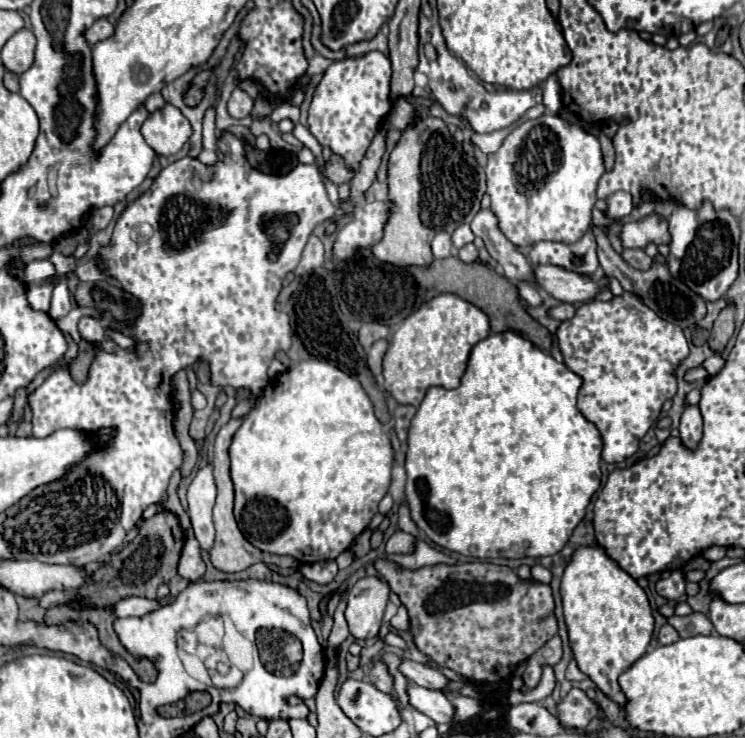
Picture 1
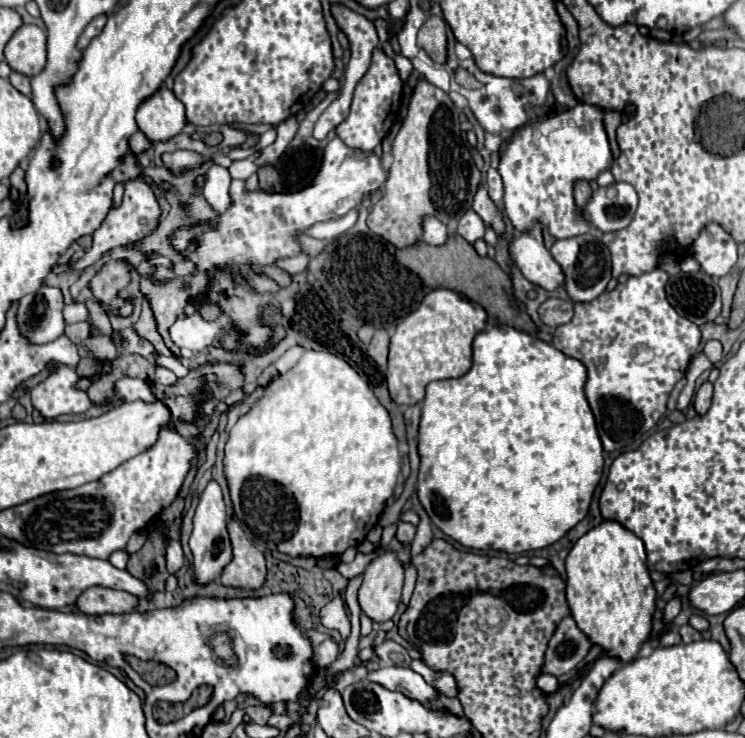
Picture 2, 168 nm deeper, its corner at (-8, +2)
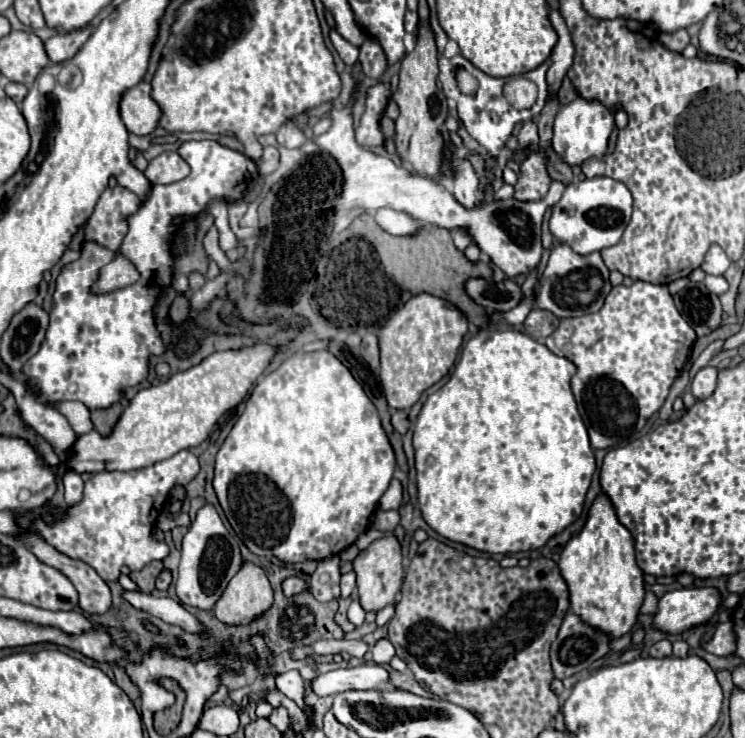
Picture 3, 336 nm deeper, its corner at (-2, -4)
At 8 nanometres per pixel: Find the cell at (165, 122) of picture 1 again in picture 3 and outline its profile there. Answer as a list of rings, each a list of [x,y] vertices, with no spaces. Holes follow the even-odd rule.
[[[142,81],[136,87],[128,89],[120,103],[120,115],[126,129],[134,135],[150,135],[160,123],[162,109],[150,95],[150,83]]]

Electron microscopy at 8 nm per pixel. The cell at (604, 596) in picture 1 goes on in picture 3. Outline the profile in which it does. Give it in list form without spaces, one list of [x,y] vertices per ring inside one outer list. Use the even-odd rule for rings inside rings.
[[[600,495],[590,507],[584,529],[574,535],[558,561],[560,573],[568,583],[570,611],[590,627],[618,639],[632,631],[644,601],[644,573],[636,565],[634,541],[630,531],[616,519],[608,497]]]

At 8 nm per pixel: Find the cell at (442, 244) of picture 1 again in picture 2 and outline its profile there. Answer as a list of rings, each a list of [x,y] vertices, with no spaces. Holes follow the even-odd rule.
[[[424,217],[422,221],[422,241],[428,245],[442,245],[448,237],[446,225],[438,217]]]

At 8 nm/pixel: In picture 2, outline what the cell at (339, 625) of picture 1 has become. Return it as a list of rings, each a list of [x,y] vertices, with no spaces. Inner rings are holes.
[[[324,639],[320,645],[314,645],[312,663],[316,663],[316,669],[324,669],[338,657],[338,653],[338,643],[334,639]]]

